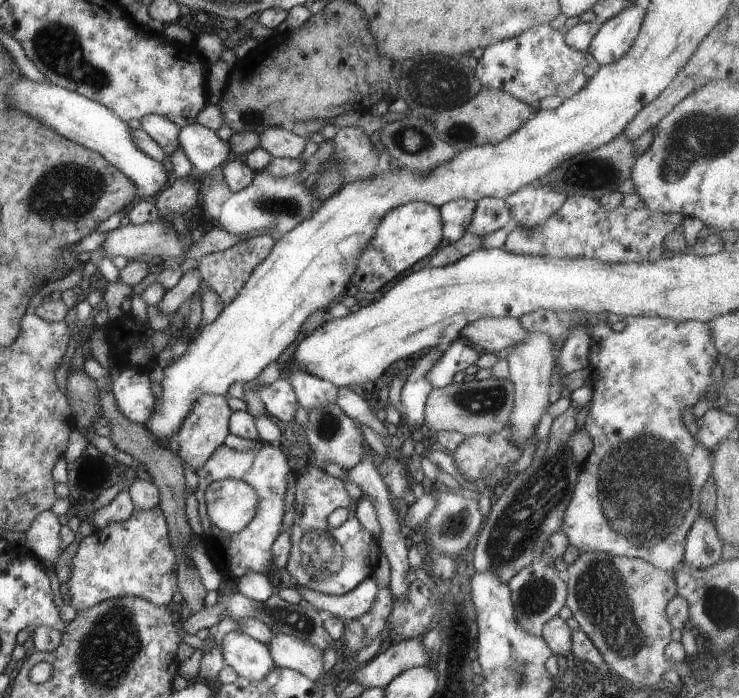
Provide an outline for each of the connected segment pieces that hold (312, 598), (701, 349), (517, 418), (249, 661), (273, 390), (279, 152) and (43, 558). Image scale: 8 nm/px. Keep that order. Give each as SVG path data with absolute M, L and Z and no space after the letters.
M374 573L342 595L326 595L301 585L297 586L294 583L293 586L305 603L309 603L318 611L325 612L327 610L329 614L339 617L343 622L344 620L355 620L367 612L378 591Z
M602 316L601 320L592 322L593 332L590 336L588 352L592 397L582 427L588 432L592 440L592 447L591 452L585 457L585 462L580 466L572 497L564 510L560 530L567 537L568 544L574 546L579 554L587 551L599 551L608 555L617 555L618 557L637 557L657 568L673 570L682 562L685 537L691 523L700 512L698 509L700 490L706 482L709 482L714 459L712 450L699 444L696 438L687 431L683 421L681 421L681 413L688 407L691 410L692 406L700 398L707 397L709 385L711 383L716 384L711 378L711 369L717 362L718 352L715 350L711 328L707 323L676 321L665 317L622 317L621 319L625 322L625 327L620 332L610 329L609 323L606 323L608 321L606 317Z
M527 333L526 340L520 345L515 345L501 355L505 356L508 366L508 379L514 386L513 408L508 416L509 436L508 441L515 445L519 452L525 444L534 441L534 430L541 415L546 412L549 402L547 390L549 376L554 368L554 357L551 355L552 342L543 333Z
M241 631L227 632L220 649L224 664L248 681L262 681L275 668L267 646Z
M280 376L268 386L259 386L254 383L254 389L269 416L283 422L293 420L293 414L295 414L298 402L293 388L285 380L285 377Z
M284 126L264 128L259 134L259 147L275 158L298 157L303 152L305 143L303 137L291 133Z
M51 511L40 512L31 521L29 528L24 532L25 543L24 547L33 555L36 556L45 566L54 566L55 560L61 554L59 548L59 525L57 516Z

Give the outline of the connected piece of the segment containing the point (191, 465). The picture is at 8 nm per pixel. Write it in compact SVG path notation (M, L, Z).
M200 394L190 404L187 414L176 430L177 438L174 446L175 453L186 464L189 470L197 472L217 446L223 444L228 435L228 418L232 413L225 403L225 396Z

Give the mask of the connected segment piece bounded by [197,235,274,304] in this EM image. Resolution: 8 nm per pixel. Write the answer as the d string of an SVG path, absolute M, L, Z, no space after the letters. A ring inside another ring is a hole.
M269 235L255 236L237 242L223 251L204 255L198 260L199 276L204 284L211 287L220 296L223 303L229 304L237 296L251 271L269 254L273 243L274 241Z

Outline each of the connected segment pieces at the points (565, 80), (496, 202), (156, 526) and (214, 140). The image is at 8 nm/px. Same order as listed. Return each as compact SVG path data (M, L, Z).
M549 23L532 26L520 32L517 36L510 39L495 42L483 50L483 56L477 60L475 76L479 80L483 89L493 89L506 92L521 102L527 102L533 107L541 98L547 95L558 95L562 99L573 96L584 84L597 72L600 64L585 51L576 51L567 46L564 41L564 33L560 29L553 29Z
M483 197L476 200L475 203L476 205L465 233L482 237L495 232L512 218L510 206L505 202L505 199Z
M158 505L134 509L127 520L93 530L88 536L78 537L77 543L67 581L69 604L76 612L115 597L141 597L158 607L172 606L172 594L178 591L176 558L169 544L164 514Z
M195 122L180 127L178 132L178 144L187 155L193 170L198 174L209 172L217 168L217 166L221 165L231 156L231 149L229 148L227 140L223 141L223 139L217 137L215 131L211 131Z

